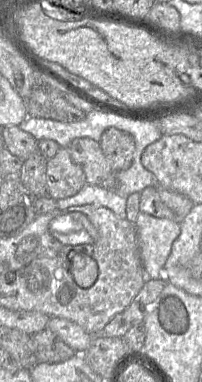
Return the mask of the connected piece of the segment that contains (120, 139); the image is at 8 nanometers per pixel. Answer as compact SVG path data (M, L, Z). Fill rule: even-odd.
M109 127L104 130L98 143L115 172L126 170L131 166L135 143L130 134L117 128Z

